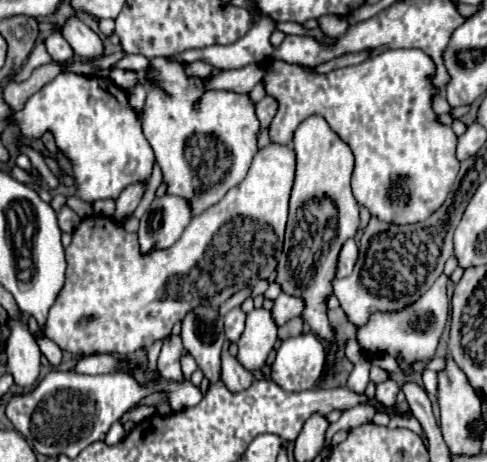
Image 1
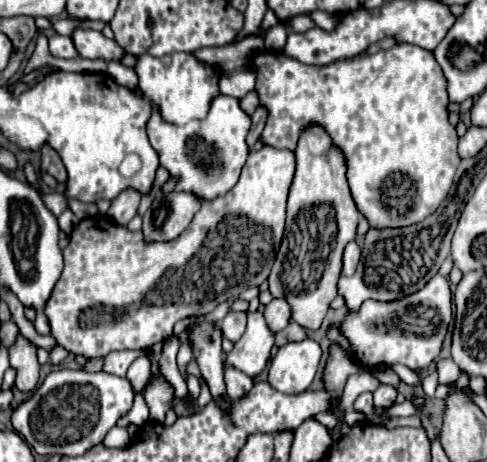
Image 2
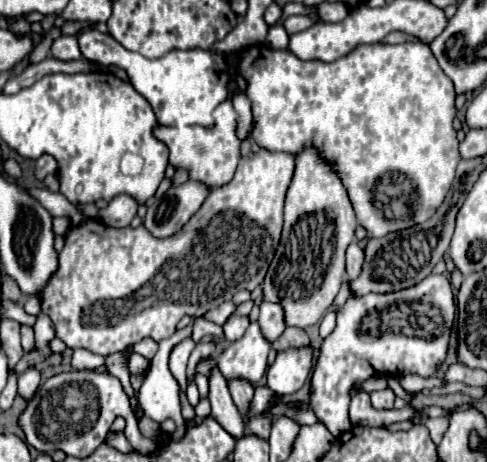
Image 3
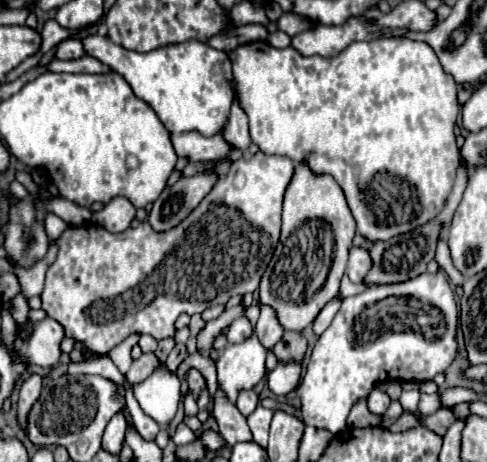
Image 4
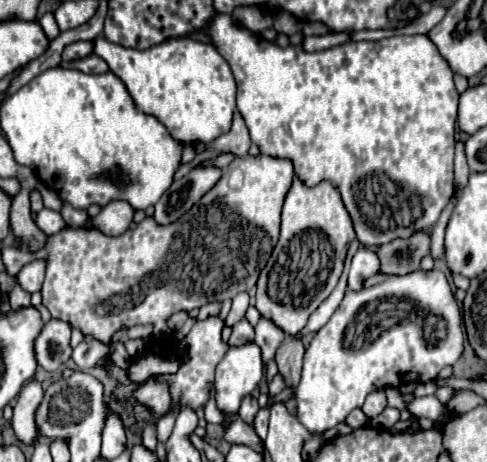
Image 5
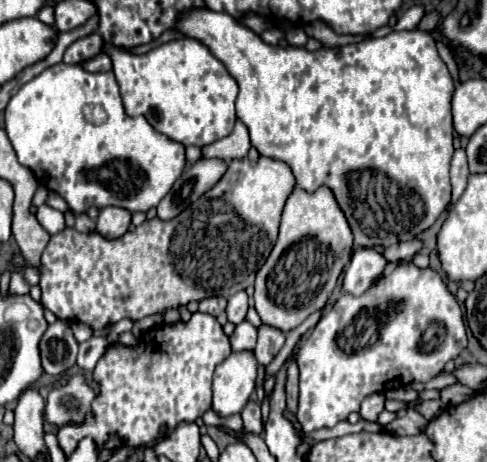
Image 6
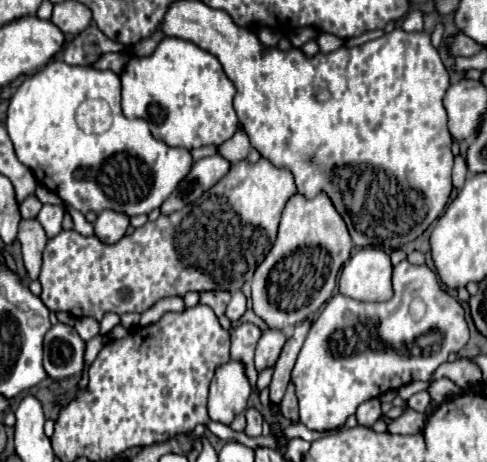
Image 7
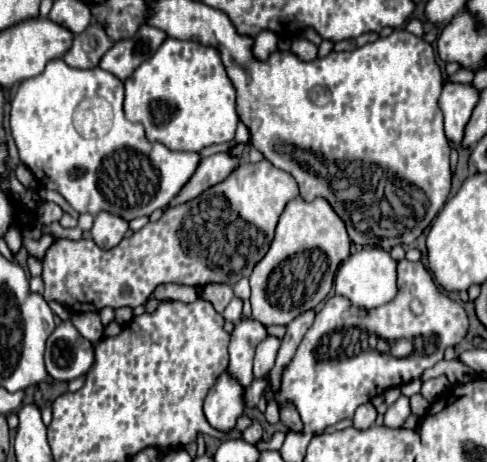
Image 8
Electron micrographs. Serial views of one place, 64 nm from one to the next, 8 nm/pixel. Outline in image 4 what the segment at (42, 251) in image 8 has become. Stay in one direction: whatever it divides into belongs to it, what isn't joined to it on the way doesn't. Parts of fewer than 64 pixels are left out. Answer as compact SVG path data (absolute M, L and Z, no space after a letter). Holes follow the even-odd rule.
M46 212L46 216L44 216L44 228L46 228L48 238L56 240L56 236L60 236L60 232L64 232L64 228L68 228L68 224L62 218L58 218L56 214Z

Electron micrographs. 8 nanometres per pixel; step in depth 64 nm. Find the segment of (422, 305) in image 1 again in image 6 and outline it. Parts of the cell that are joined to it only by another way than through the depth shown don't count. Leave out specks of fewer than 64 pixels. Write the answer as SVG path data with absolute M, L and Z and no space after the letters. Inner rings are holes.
M404 262L376 284L376 288L364 292L364 296L340 294L310 330L310 336L302 342L296 356L300 372L300 408L296 418L306 432L332 428L340 420L346 420L350 412L358 412L360 402L370 394L404 388L412 382L426 384L430 378L438 376L446 362L456 358L466 344L468 334L462 308L448 292L442 276L432 268L418 268L412 262Z

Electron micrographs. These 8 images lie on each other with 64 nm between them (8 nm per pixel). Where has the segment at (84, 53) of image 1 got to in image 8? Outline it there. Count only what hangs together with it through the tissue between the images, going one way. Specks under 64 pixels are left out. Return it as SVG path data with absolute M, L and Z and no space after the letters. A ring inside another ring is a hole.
M168 38L152 58L136 68L124 86L126 118L142 124L150 142L160 142L170 150L200 152L212 144L230 142L236 134L236 92L214 46Z

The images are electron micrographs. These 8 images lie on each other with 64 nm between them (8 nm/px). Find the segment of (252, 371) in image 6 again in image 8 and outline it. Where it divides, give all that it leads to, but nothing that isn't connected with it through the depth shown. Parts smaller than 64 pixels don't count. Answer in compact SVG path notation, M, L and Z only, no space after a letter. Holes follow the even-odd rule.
M224 372L210 388L204 400L204 416L208 424L220 432L230 432L244 412L244 388Z

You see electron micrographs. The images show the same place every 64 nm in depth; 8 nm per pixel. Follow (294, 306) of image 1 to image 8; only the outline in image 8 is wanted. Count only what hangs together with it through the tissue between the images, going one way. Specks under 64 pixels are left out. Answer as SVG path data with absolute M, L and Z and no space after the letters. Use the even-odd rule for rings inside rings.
M268 336L264 342L258 344L256 356L254 356L254 378L256 380L264 378L274 368L278 348L280 348L280 340L274 336Z

